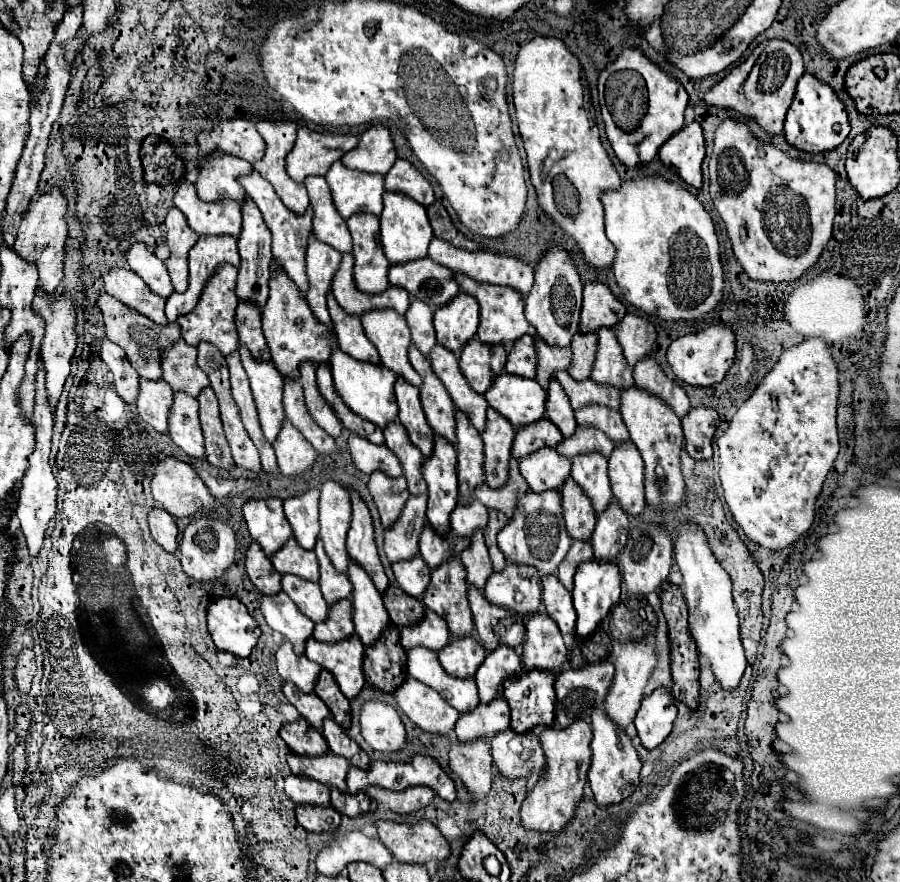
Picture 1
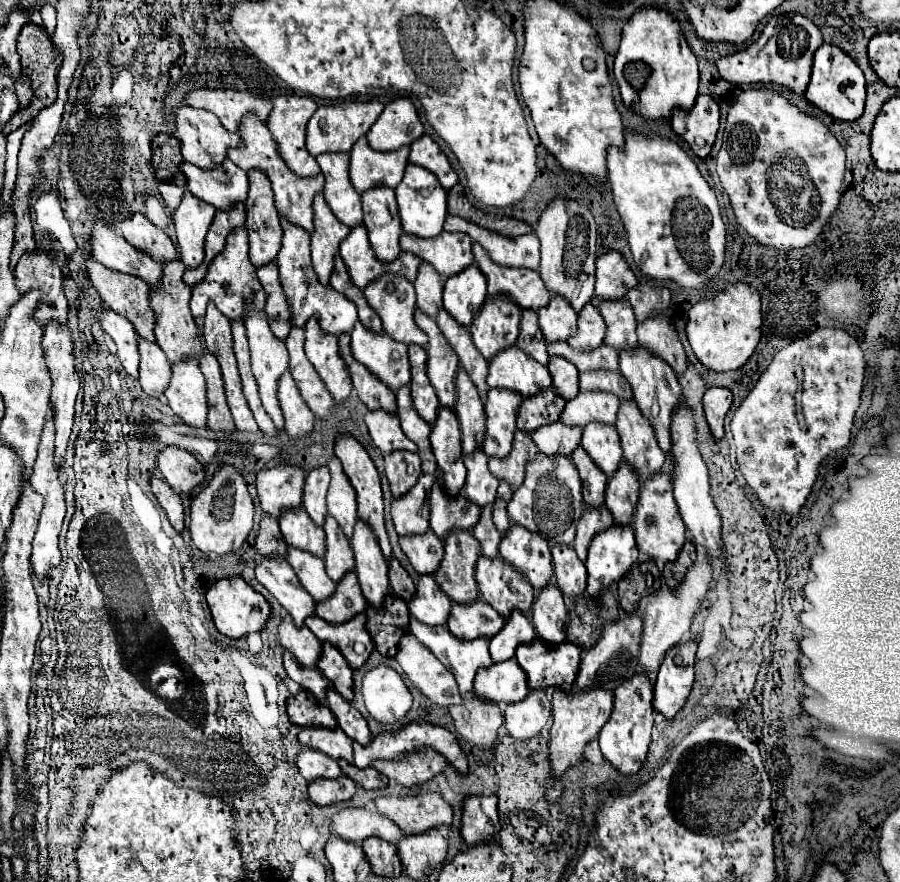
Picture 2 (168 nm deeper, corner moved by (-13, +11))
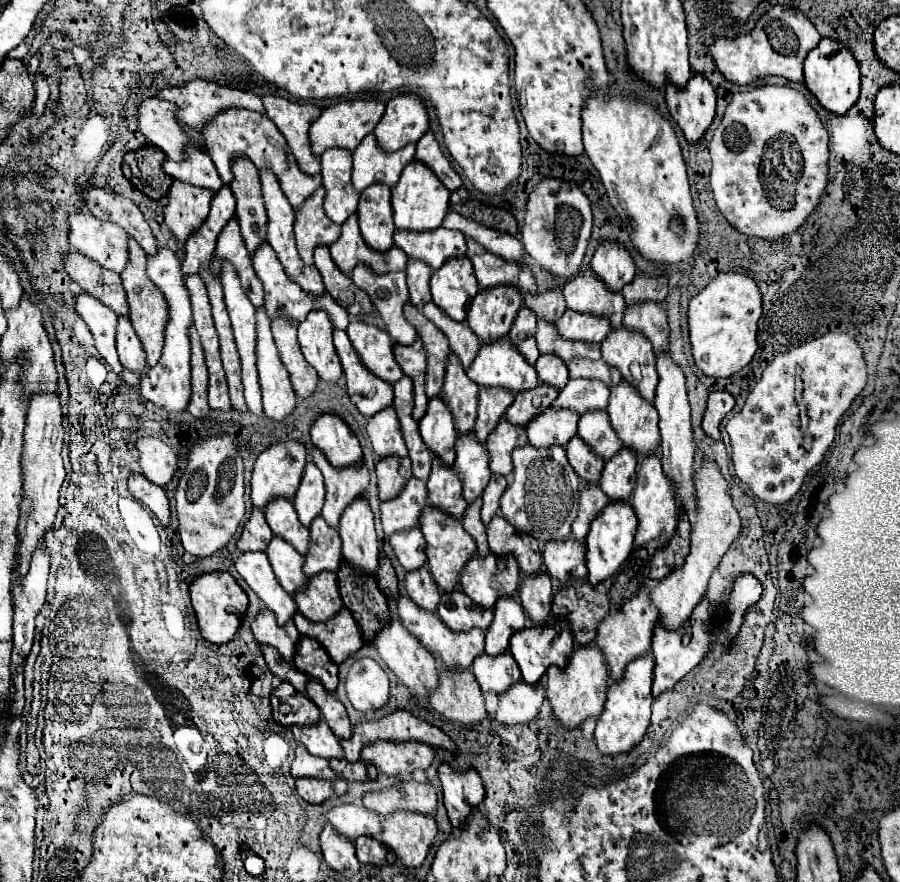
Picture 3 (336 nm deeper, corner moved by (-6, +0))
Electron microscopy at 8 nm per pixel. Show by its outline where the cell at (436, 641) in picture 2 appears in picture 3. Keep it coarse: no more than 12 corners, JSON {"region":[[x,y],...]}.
{"region":[[400,596],[404,626],[446,668],[484,654],[484,630],[446,628],[436,612]]}

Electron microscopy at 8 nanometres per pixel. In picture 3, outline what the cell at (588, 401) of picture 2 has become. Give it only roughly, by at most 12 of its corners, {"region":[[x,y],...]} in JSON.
{"region":[[570,378],[554,408],[578,414],[604,410],[610,390],[604,382]]}

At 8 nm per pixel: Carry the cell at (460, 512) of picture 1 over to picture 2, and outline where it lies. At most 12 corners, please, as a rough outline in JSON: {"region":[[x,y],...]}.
{"region":[[483,451],[463,461],[465,497],[479,507],[493,505],[499,479],[487,469]]}

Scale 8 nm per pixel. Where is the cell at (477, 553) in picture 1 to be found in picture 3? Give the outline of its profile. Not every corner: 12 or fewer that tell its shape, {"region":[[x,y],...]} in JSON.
{"region":[[482,498],[464,512],[464,530],[478,544],[476,554],[488,550],[486,526],[480,520]]}

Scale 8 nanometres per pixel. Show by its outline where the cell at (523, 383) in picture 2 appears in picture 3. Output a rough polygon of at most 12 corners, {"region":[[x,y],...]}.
{"region":[[508,336],[482,344],[466,374],[512,392],[538,384]]}

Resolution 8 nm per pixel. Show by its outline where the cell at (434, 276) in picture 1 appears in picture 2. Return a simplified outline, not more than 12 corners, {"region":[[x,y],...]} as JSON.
{"region":[[401,235],[401,251],[453,277],[473,263],[471,239]]}

